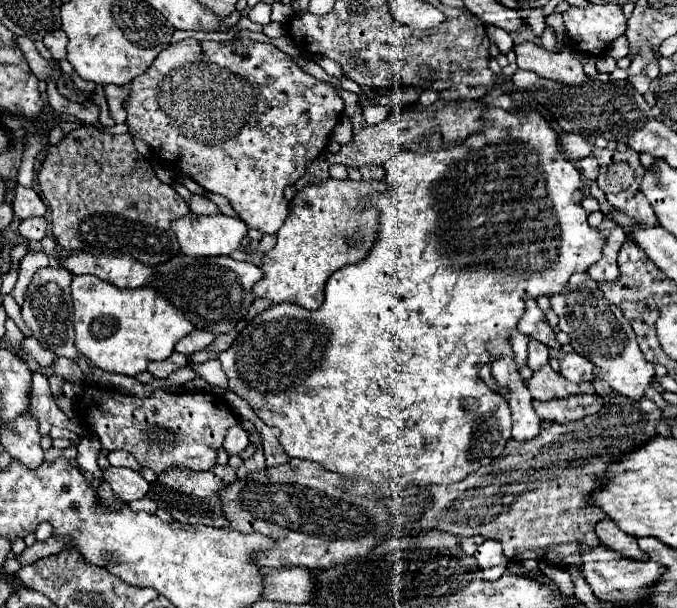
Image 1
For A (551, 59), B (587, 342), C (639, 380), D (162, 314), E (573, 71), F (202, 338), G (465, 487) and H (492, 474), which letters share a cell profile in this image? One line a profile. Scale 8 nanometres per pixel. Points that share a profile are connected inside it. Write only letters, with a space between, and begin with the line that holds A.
A E
B C
D
F
G H

